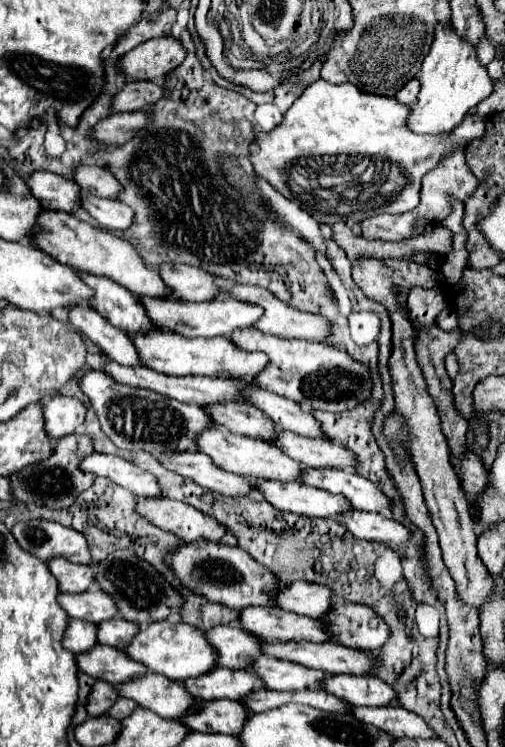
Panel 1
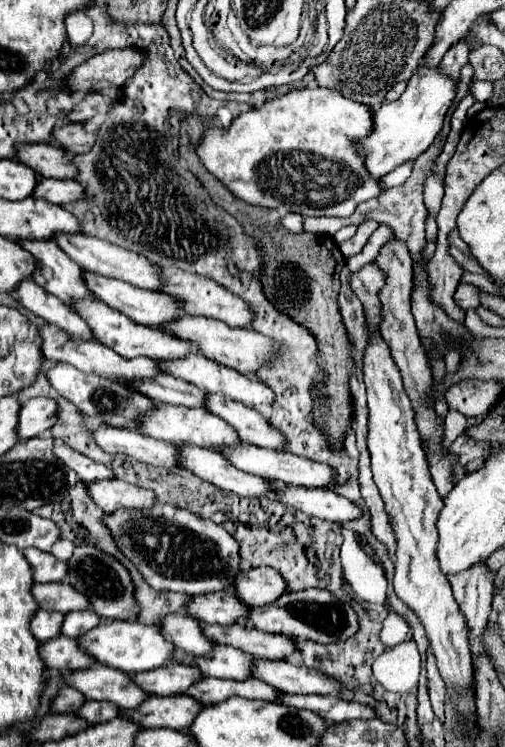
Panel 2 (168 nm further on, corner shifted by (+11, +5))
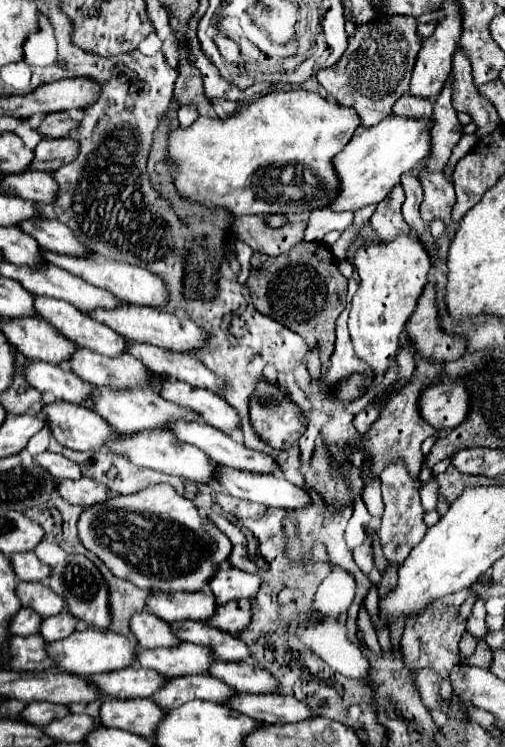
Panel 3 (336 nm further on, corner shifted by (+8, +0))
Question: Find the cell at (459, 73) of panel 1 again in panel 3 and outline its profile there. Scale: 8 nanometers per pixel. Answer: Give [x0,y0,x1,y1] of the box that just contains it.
[328,115,430,211]

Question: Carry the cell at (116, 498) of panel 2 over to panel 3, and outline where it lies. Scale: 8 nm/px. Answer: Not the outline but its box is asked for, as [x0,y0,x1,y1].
[56,477,108,507]

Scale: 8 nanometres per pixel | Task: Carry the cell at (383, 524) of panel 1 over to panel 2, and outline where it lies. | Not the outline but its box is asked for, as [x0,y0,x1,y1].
[277,486,363,522]

